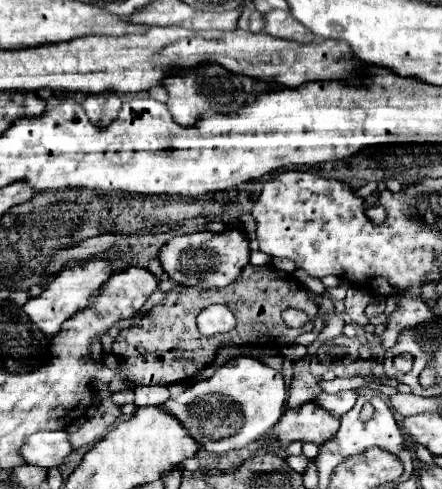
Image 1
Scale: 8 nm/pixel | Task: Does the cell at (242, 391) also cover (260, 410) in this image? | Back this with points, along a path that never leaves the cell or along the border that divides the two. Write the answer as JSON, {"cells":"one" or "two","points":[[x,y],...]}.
{"cells":"one","points":[[257,398]]}

